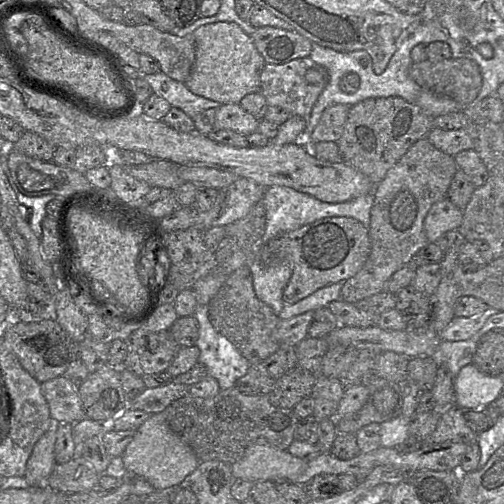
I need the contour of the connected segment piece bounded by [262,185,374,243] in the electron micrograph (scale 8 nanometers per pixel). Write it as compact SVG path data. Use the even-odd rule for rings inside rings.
M275 185L267 187L264 194L267 224L262 243L268 242L280 234L296 230L304 225L327 217L351 217L360 221L369 229L373 202L373 193L362 195L347 202L327 203L287 186Z

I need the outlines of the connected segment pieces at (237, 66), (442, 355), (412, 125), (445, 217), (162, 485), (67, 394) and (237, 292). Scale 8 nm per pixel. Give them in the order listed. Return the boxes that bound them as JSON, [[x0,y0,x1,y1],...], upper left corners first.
[[185,22,265,104],[431,332,479,379],[336,97,433,183],[424,197,463,242],[121,411,199,490],[41,375,85,424],[208,265,280,364]]

